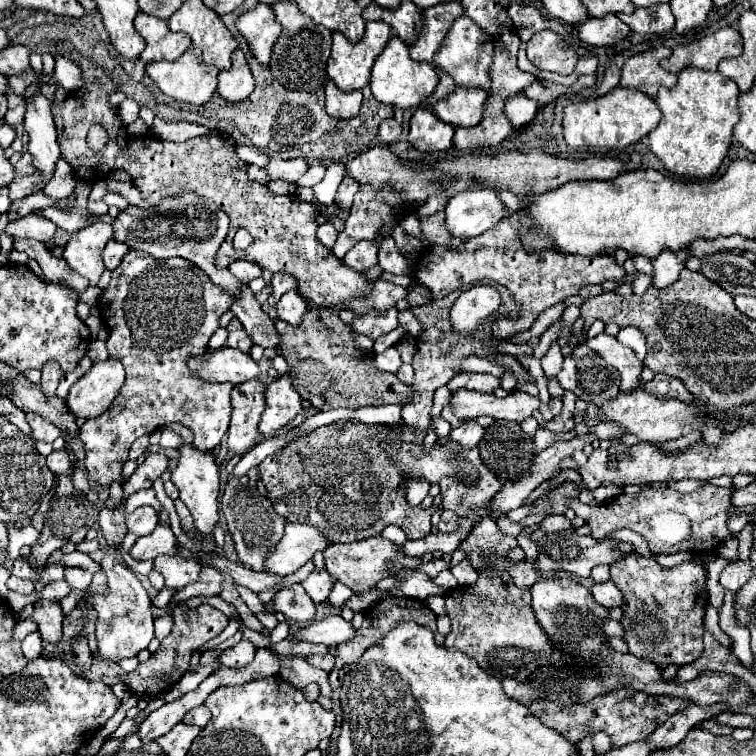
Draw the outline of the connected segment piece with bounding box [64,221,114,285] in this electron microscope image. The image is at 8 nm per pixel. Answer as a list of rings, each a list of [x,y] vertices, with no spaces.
[[[100,221],[78,233],[72,233],[72,239],[64,249],[66,263],[76,273],[86,277],[90,285],[98,285],[98,279],[104,271],[102,251],[112,237],[114,237],[112,225],[100,223]]]

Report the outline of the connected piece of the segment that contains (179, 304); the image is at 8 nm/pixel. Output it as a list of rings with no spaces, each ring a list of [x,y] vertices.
[[[134,251],[124,257],[120,267],[112,271],[110,285],[102,291],[98,299],[98,311],[102,323],[108,327],[108,351],[112,359],[118,359],[126,369],[126,381],[118,393],[118,397],[112,401],[110,409],[94,419],[88,419],[80,427],[80,439],[84,441],[86,449],[86,471],[88,477],[102,485],[110,487],[114,481],[124,483],[122,477],[122,465],[128,461],[128,451],[132,443],[148,433],[154,433],[160,425],[166,425],[170,421],[180,421],[182,425],[190,427],[194,431],[194,447],[200,451],[210,451],[212,447],[220,445],[222,437],[228,431],[230,423],[230,391],[232,385],[228,383],[208,383],[204,379],[196,379],[188,371],[186,361],[196,355],[196,351],[208,349],[208,339],[218,329],[218,317],[228,311],[236,303],[236,295],[228,295],[228,291],[220,291],[204,271],[200,271],[196,265],[188,263],[182,257],[172,257],[158,261],[148,253]]]

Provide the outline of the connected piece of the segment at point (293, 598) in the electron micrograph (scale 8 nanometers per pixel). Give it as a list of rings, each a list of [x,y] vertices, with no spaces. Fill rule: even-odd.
[[[294,583],[294,585],[278,591],[276,597],[272,599],[272,603],[274,603],[274,609],[282,611],[288,621],[310,623],[316,619],[316,605],[312,603],[312,599],[308,599],[308,595],[300,583]]]

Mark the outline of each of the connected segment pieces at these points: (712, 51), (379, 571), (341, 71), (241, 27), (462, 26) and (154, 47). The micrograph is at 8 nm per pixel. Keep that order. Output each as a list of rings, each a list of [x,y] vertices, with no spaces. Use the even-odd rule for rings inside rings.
[[[724,27],[696,43],[676,47],[670,59],[660,61],[660,65],[676,73],[684,67],[696,67],[704,71],[716,71],[718,63],[728,57],[738,57],[742,53],[742,37],[734,27]]]
[[[380,537],[362,539],[362,541],[354,541],[354,543],[330,545],[324,551],[324,559],[326,559],[326,571],[330,575],[334,575],[336,581],[348,585],[354,593],[372,589],[380,579],[394,577],[400,569],[416,569],[422,565],[420,557],[404,555],[404,551],[400,551],[400,547],[396,543],[388,543],[386,539],[380,539]],[[388,563],[392,563],[392,567],[388,567]]]
[[[368,21],[364,37],[358,43],[350,43],[342,33],[332,33],[332,55],[326,63],[328,77],[342,89],[342,91],[354,91],[364,89],[370,81],[370,71],[374,65],[374,59],[380,55],[384,45],[390,39],[390,27],[384,21]]]
[[[258,3],[252,11],[246,11],[236,19],[238,31],[248,41],[248,45],[260,65],[268,65],[272,45],[276,43],[276,39],[282,31],[282,27],[276,23],[274,17],[276,15],[270,5]]]
[[[460,17],[454,21],[452,29],[448,31],[442,47],[438,49],[438,53],[434,55],[434,65],[442,71],[446,71],[454,83],[458,87],[470,89],[470,87],[478,87],[478,89],[490,89],[490,79],[488,79],[488,67],[492,63],[492,39],[480,31],[480,27],[470,19],[470,17]]]
[[[138,13],[134,19],[136,31],[146,39],[146,49],[140,55],[144,63],[150,61],[174,61],[178,59],[192,41],[184,33],[172,33],[166,25],[166,21],[158,17],[150,17],[146,13]]]

